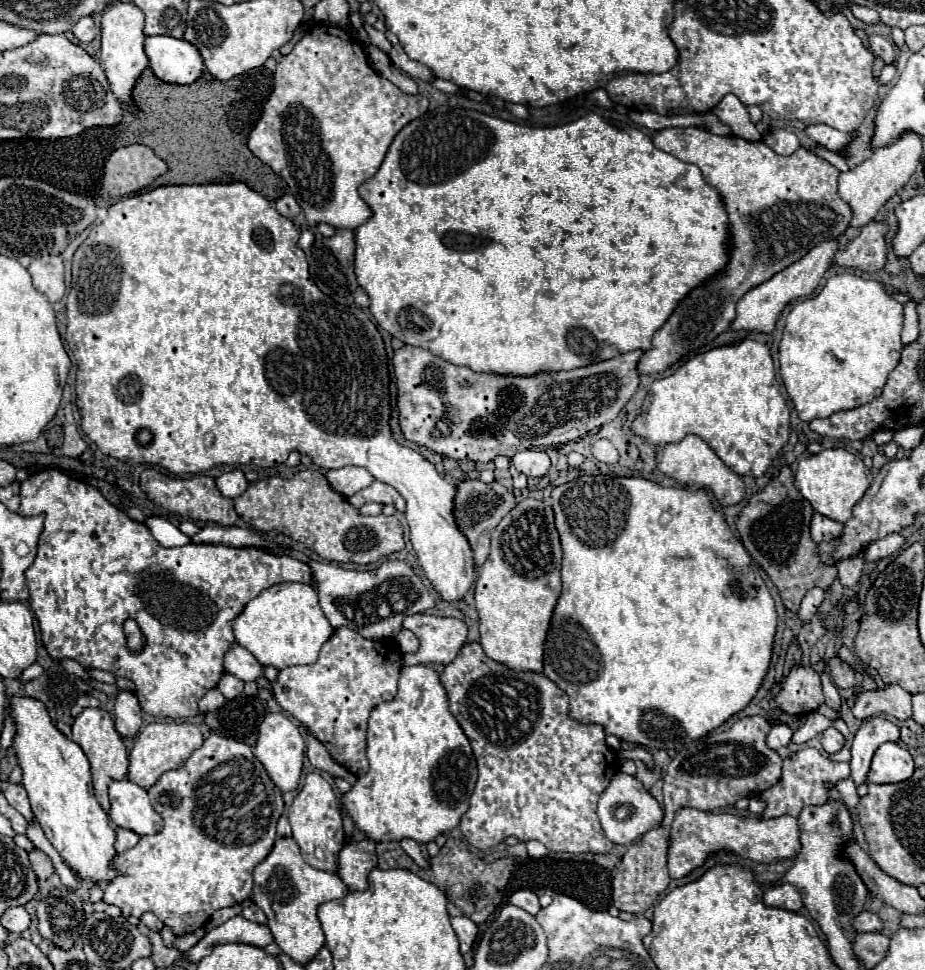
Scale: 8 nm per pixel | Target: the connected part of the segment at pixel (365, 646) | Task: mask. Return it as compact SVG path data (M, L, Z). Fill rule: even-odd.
M342 626L340 630L334 630L332 636L324 642L320 650L320 658L314 664L306 666L290 666L282 668L272 682L272 692L276 702L292 714L300 726L308 730L318 742L324 744L328 754L346 770L350 770L354 776L364 776L368 772L368 758L366 758L366 726L368 716L374 706L392 700L396 696L396 682L402 670L402 652L394 638L382 638L382 640L368 640L354 630L348 630Z

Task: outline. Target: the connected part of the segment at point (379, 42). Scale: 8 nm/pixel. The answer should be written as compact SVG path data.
M362 22L362 26L364 26L364 30L368 32L368 36L370 36L370 42L376 46L376 48L380 48L382 52L390 52L390 48L392 48L392 44L388 42L388 38L386 38L386 34L384 32L378 32L374 26L370 26L370 24L366 24L366 22Z

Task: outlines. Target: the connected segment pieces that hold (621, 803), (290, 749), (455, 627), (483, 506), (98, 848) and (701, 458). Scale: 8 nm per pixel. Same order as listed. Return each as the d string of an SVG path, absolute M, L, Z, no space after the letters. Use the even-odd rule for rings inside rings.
M618 772L612 778L612 782L608 784L608 788L602 792L602 796L598 800L598 818L600 818L602 830L604 830L606 838L614 844L628 846L630 842L634 842L648 830L656 828L662 820L662 814L664 812L662 812L660 804L650 796L650 792L644 790L642 782L638 782L634 776L622 774L622 772Z
M282 712L266 714L260 728L258 728L254 756L264 764L268 776L282 792L294 790L300 782L300 772L302 772L302 762L304 762L304 738L300 734L298 724Z
M414 614L404 618L402 624L412 630L420 640L420 650L412 656L404 656L406 666L414 664L442 664L446 666L466 644L468 626L458 618L440 618L430 614Z
M464 480L458 484L456 492L456 522L462 528L462 532L468 536L468 542L474 550L474 560L476 566L482 566L484 560L488 558L488 548L490 548L490 532L500 524L500 520L516 506L516 498L512 492L508 492L502 484L492 482L484 484L480 480Z
M12 698L10 714L18 730L14 750L22 768L22 786L28 792L34 818L40 822L46 838L78 878L92 884L112 882L112 878L120 876L120 870L112 866L116 858L116 830L94 796L86 754L52 724L42 702Z
M688 434L686 438L682 438L680 442L674 444L666 444L662 448L658 448L656 452L656 466L662 474L682 482L682 484L696 484L700 488L708 488L714 492L716 500L722 506L730 506L736 504L744 498L744 482L742 476L738 476L736 472L732 472L720 458L718 454L696 434Z

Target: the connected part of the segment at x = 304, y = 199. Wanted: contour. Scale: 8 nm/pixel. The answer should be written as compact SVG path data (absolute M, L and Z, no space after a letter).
M316 26L288 56L282 56L274 70L274 90L248 136L248 148L268 164L286 184L306 214L308 226L326 222L334 228L356 230L370 218L370 208L358 196L358 186L380 168L394 136L428 110L428 100L420 94L404 94L390 80L376 74L360 44L340 26Z

